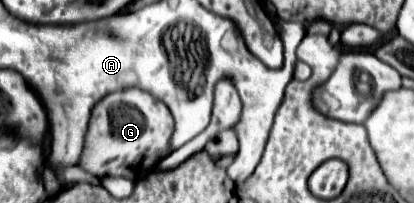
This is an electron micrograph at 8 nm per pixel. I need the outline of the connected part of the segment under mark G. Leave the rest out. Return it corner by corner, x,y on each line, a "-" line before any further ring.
136,88
112,92
92,108
86,144
78,166
96,178
124,176
136,180
142,168
142,176
150,174
154,166
168,154
172,132
174,118
164,102
158,102
152,94

